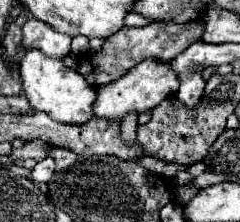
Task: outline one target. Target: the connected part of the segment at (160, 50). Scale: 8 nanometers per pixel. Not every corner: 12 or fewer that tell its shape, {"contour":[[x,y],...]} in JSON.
{"contour":[[202,21],[122,27],[78,73],[94,87],[142,59],[174,59],[202,41]]}

